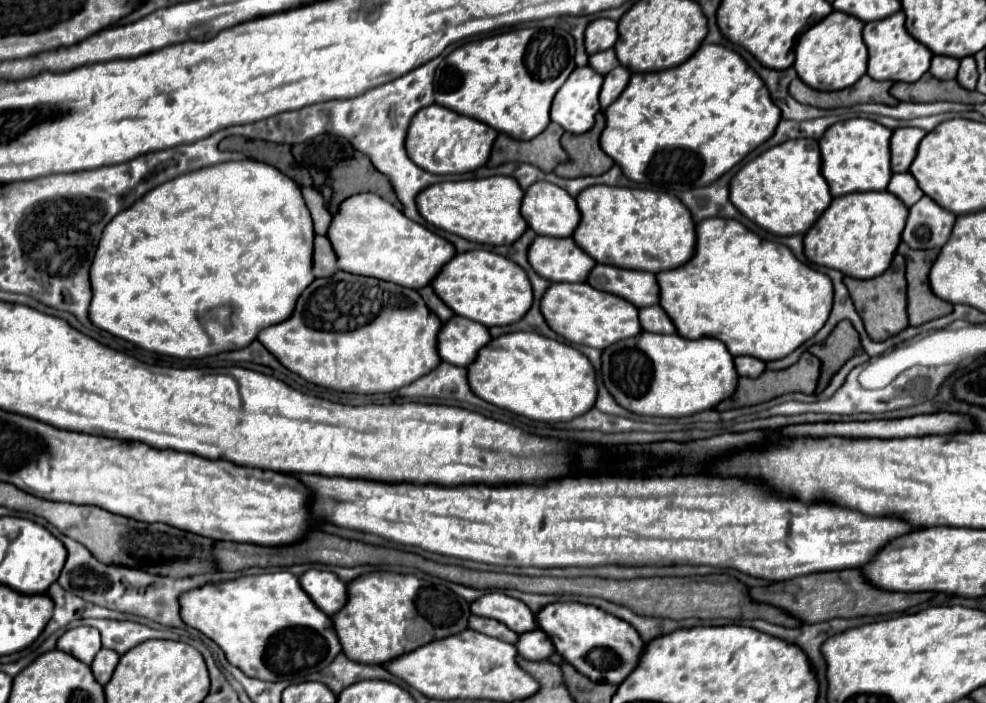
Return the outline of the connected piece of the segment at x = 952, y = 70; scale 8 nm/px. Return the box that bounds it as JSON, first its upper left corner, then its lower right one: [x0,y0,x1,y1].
[930,56,960,80]

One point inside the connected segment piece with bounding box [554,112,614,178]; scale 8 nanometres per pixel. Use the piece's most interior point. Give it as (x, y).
(584, 155)

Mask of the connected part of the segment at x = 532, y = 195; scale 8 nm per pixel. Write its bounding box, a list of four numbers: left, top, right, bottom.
[520,182,580,236]

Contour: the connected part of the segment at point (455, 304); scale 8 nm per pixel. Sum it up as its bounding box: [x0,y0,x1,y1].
[430,250,532,328]

